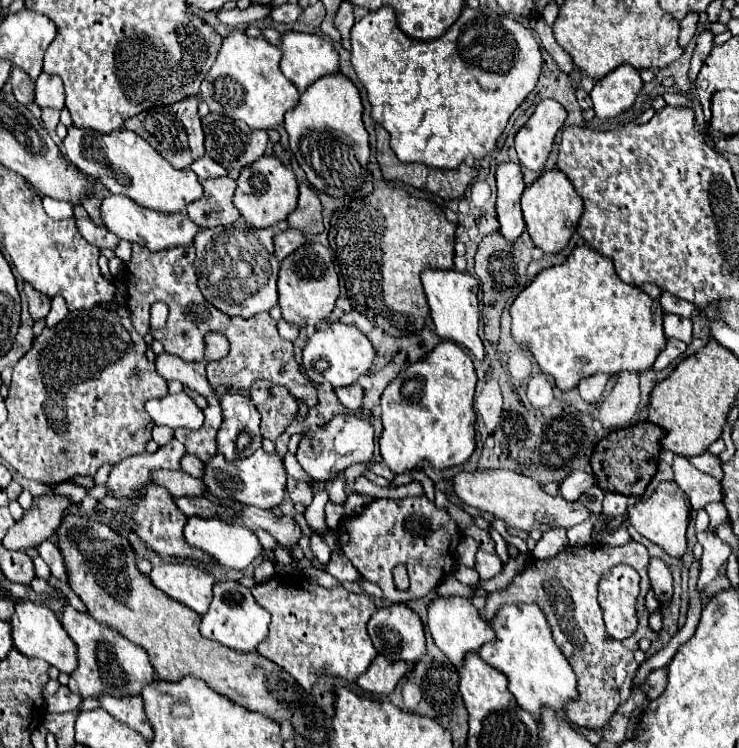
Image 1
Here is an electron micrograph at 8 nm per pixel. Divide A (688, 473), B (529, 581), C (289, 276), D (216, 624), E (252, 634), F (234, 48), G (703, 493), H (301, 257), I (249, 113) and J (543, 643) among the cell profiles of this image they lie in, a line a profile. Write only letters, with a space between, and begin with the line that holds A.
A G
B
C H
D E
F I
J

